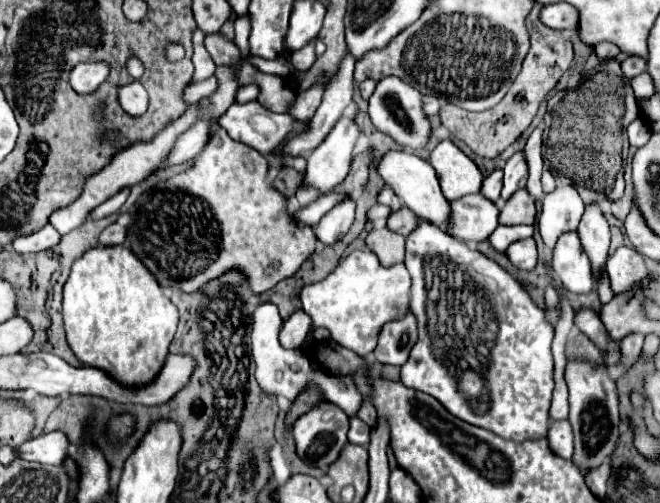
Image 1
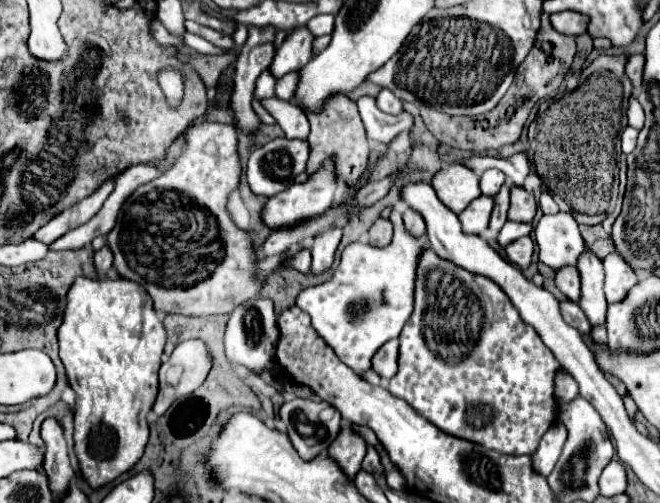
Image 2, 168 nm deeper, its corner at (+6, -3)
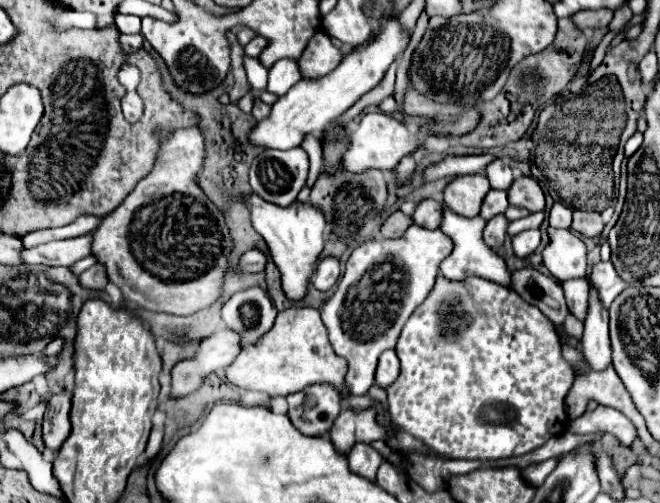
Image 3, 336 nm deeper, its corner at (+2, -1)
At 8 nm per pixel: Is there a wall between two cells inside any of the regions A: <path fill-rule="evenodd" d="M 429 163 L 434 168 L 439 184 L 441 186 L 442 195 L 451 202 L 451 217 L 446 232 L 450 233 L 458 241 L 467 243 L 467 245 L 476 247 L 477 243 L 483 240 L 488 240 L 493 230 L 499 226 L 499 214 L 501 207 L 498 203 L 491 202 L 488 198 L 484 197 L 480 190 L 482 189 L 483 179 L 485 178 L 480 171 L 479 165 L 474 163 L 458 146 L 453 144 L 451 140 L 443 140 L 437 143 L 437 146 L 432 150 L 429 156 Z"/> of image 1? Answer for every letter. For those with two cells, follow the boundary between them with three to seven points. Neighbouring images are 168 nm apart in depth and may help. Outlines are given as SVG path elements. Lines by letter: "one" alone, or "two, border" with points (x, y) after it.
A: two, border (479, 193), (463, 195), (451, 203)

